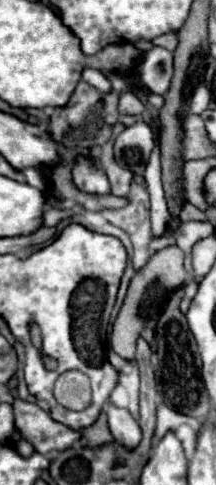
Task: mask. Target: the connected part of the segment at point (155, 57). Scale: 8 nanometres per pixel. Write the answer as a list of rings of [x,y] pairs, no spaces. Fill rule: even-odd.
[[[151,48],[149,52],[143,54],[139,66],[137,66],[137,74],[141,84],[155,94],[165,94],[173,76],[173,62],[171,62],[173,54],[165,48]]]

